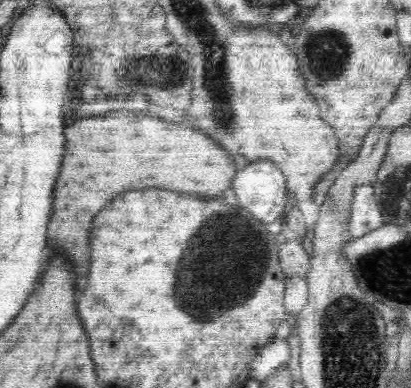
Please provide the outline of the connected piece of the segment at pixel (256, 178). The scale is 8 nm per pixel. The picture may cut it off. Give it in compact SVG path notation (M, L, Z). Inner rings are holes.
M261 159L249 163L234 175L232 183L232 189L235 191L239 206L248 210L258 221L267 225L284 218L286 201L289 195L286 177L272 161Z

